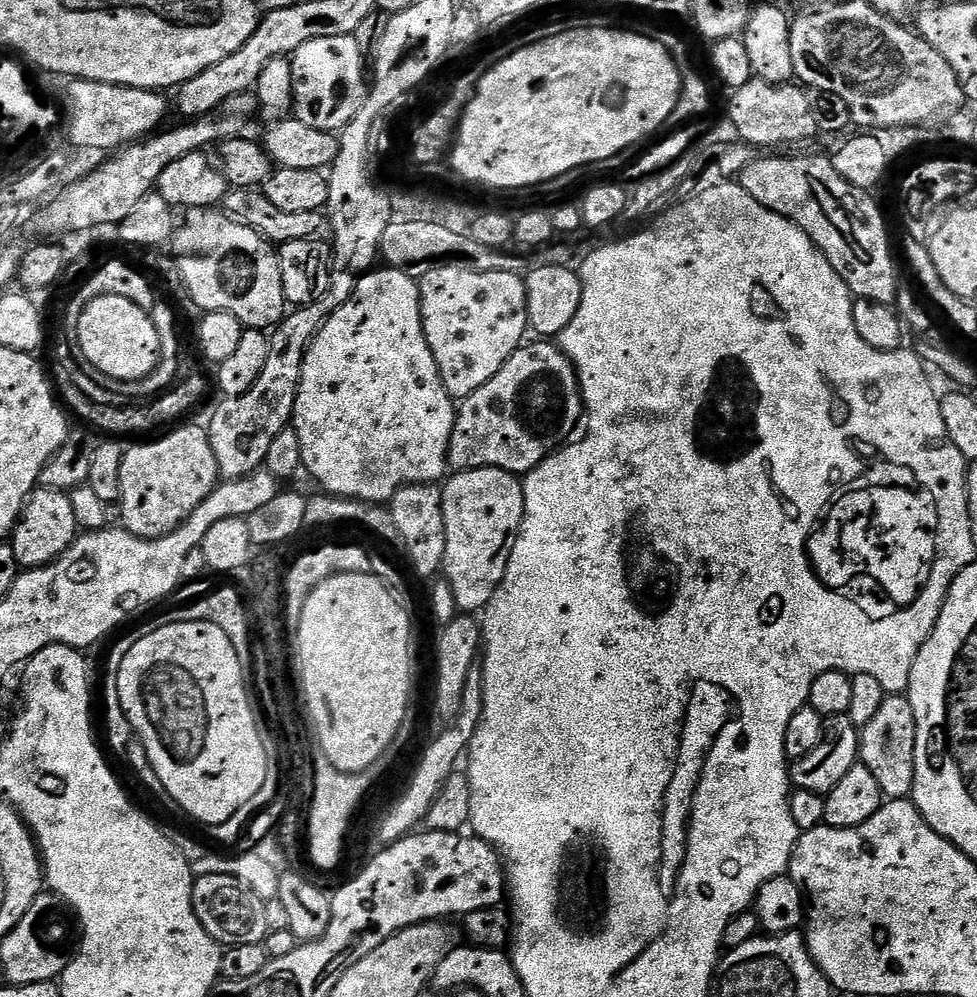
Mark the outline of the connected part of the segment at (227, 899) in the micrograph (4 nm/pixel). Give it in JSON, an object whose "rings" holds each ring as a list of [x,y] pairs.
{"rings":[[[222,873],[195,877],[192,881],[192,901],[198,922],[202,922],[206,934],[210,934],[210,938],[214,938],[221,946],[263,944],[268,936],[266,902],[255,888],[249,887],[238,877]]]}

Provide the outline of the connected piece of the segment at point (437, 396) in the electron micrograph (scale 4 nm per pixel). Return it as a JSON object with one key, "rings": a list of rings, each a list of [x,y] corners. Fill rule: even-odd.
{"rings":[[[377,267],[360,277],[354,294],[318,330],[318,334],[308,341],[308,349],[302,362],[302,378],[298,386],[298,394],[292,411],[291,427],[298,434],[298,443],[302,446],[302,468],[309,472],[325,493],[334,496],[345,496],[351,500],[369,500],[372,504],[384,504],[391,501],[392,496],[407,484],[436,484],[445,479],[444,472],[449,471],[448,447],[456,421],[457,405],[454,398],[446,390],[442,382],[442,374],[438,370],[438,362],[428,349],[424,327],[420,321],[420,285],[413,277],[396,268]]]}

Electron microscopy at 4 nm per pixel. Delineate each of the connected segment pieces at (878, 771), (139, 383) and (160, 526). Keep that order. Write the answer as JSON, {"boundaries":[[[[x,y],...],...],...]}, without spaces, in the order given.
{"boundaries":[[[[885,695],[882,707],[874,719],[866,722],[860,733],[859,763],[874,774],[882,794],[888,800],[906,800],[911,797],[914,786],[914,750],[916,749],[916,723],[914,706],[910,706],[907,695]]],[[[107,376],[107,378],[104,379],[104,388],[59,388],[58,389],[59,395],[62,397],[63,403],[67,405],[69,409],[70,407],[73,408],[74,411],[77,412],[78,415],[81,416],[84,420],[89,420],[90,423],[93,424],[96,428],[101,428],[102,431],[104,431],[104,434],[120,434],[116,432],[148,432],[151,430],[151,428],[160,428],[163,426],[163,424],[171,425],[173,422],[171,420],[176,420],[179,418],[179,416],[184,416],[187,414],[188,411],[191,410],[192,407],[195,406],[195,404],[200,404],[201,401],[205,399],[206,392],[188,392],[188,388],[184,388],[184,392],[176,392],[171,386],[168,387],[166,392],[156,392],[156,396],[144,396],[144,381],[143,380],[133,380],[131,382],[125,382],[122,380],[115,380],[114,378],[110,378]]],[[[196,424],[173,427],[169,436],[153,444],[129,447],[122,458],[119,523],[123,531],[143,540],[158,540],[170,534],[198,510],[200,503],[215,490],[221,479],[218,458],[214,458],[207,431]]]]}

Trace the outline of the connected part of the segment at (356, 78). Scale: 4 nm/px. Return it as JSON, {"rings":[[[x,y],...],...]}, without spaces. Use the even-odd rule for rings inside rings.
{"rings":[[[356,37],[314,38],[306,42],[306,46],[298,46],[290,59],[294,70],[292,106],[295,119],[306,122],[306,126],[314,126],[314,130],[339,133],[350,122],[350,118],[358,114],[366,95],[366,56],[360,51]]]}

